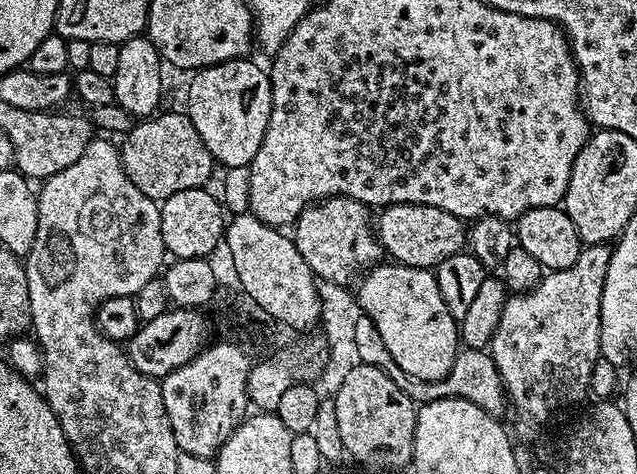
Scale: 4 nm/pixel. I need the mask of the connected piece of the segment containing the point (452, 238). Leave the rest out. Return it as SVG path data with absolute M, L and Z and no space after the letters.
M389 204L378 213L373 227L384 253L394 263L414 268L438 268L445 258L464 251L467 243L468 225L449 210L437 210L437 206L420 204Z

